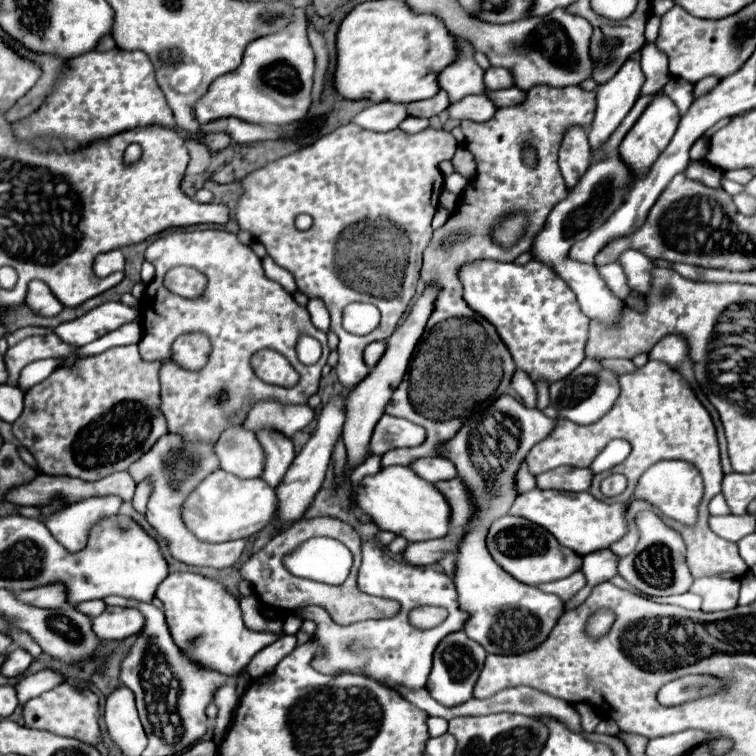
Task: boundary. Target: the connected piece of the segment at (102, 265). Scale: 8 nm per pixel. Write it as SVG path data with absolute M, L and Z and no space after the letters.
M110 250L110 252L104 252L102 256L96 256L92 270L94 270L94 274L98 278L106 278L112 272L124 270L124 256L122 256L122 252L120 250Z

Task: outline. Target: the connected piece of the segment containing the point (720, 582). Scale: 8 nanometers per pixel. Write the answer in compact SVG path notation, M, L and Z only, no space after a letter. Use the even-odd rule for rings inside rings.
M706 576L694 580L690 592L702 596L702 610L704 612L718 612L730 610L738 604L740 582L737 578L720 578L720 576Z

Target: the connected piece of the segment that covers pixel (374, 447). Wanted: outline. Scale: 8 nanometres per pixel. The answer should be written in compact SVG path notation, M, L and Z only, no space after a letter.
M384 414L374 428L370 440L372 454L384 454L400 446L416 446L424 440L424 430L404 418L394 418Z

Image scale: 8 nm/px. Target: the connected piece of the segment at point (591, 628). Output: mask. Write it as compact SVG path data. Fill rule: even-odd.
M600 608L600 610L592 612L592 616L588 618L588 628L586 628L586 632L588 632L588 636L592 636L592 638L600 638L600 636L608 634L608 628L612 628L612 624L614 624L614 616L612 616L608 610Z

